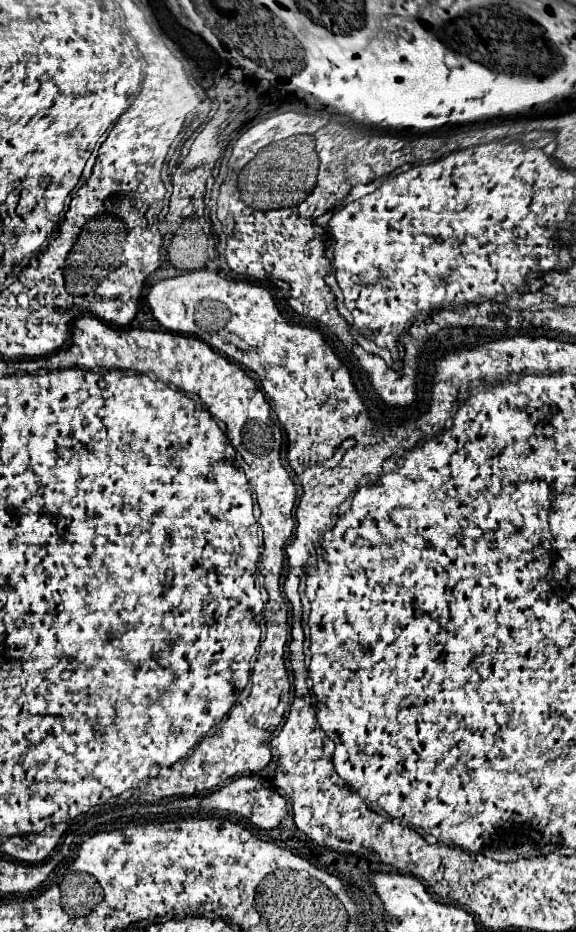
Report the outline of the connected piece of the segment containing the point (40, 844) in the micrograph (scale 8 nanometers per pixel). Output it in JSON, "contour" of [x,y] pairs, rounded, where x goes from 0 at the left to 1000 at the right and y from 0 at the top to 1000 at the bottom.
{"contour":[[[75,892],[71,896],[61,896],[61,898],[40,898],[33,902],[12,902],[5,905],[12,909],[12,917],[33,922],[33,924],[50,924],[50,926],[68,926],[68,924],[78,924],[92,909],[99,907],[99,896],[95,894],[85,894],[85,892]]]}

